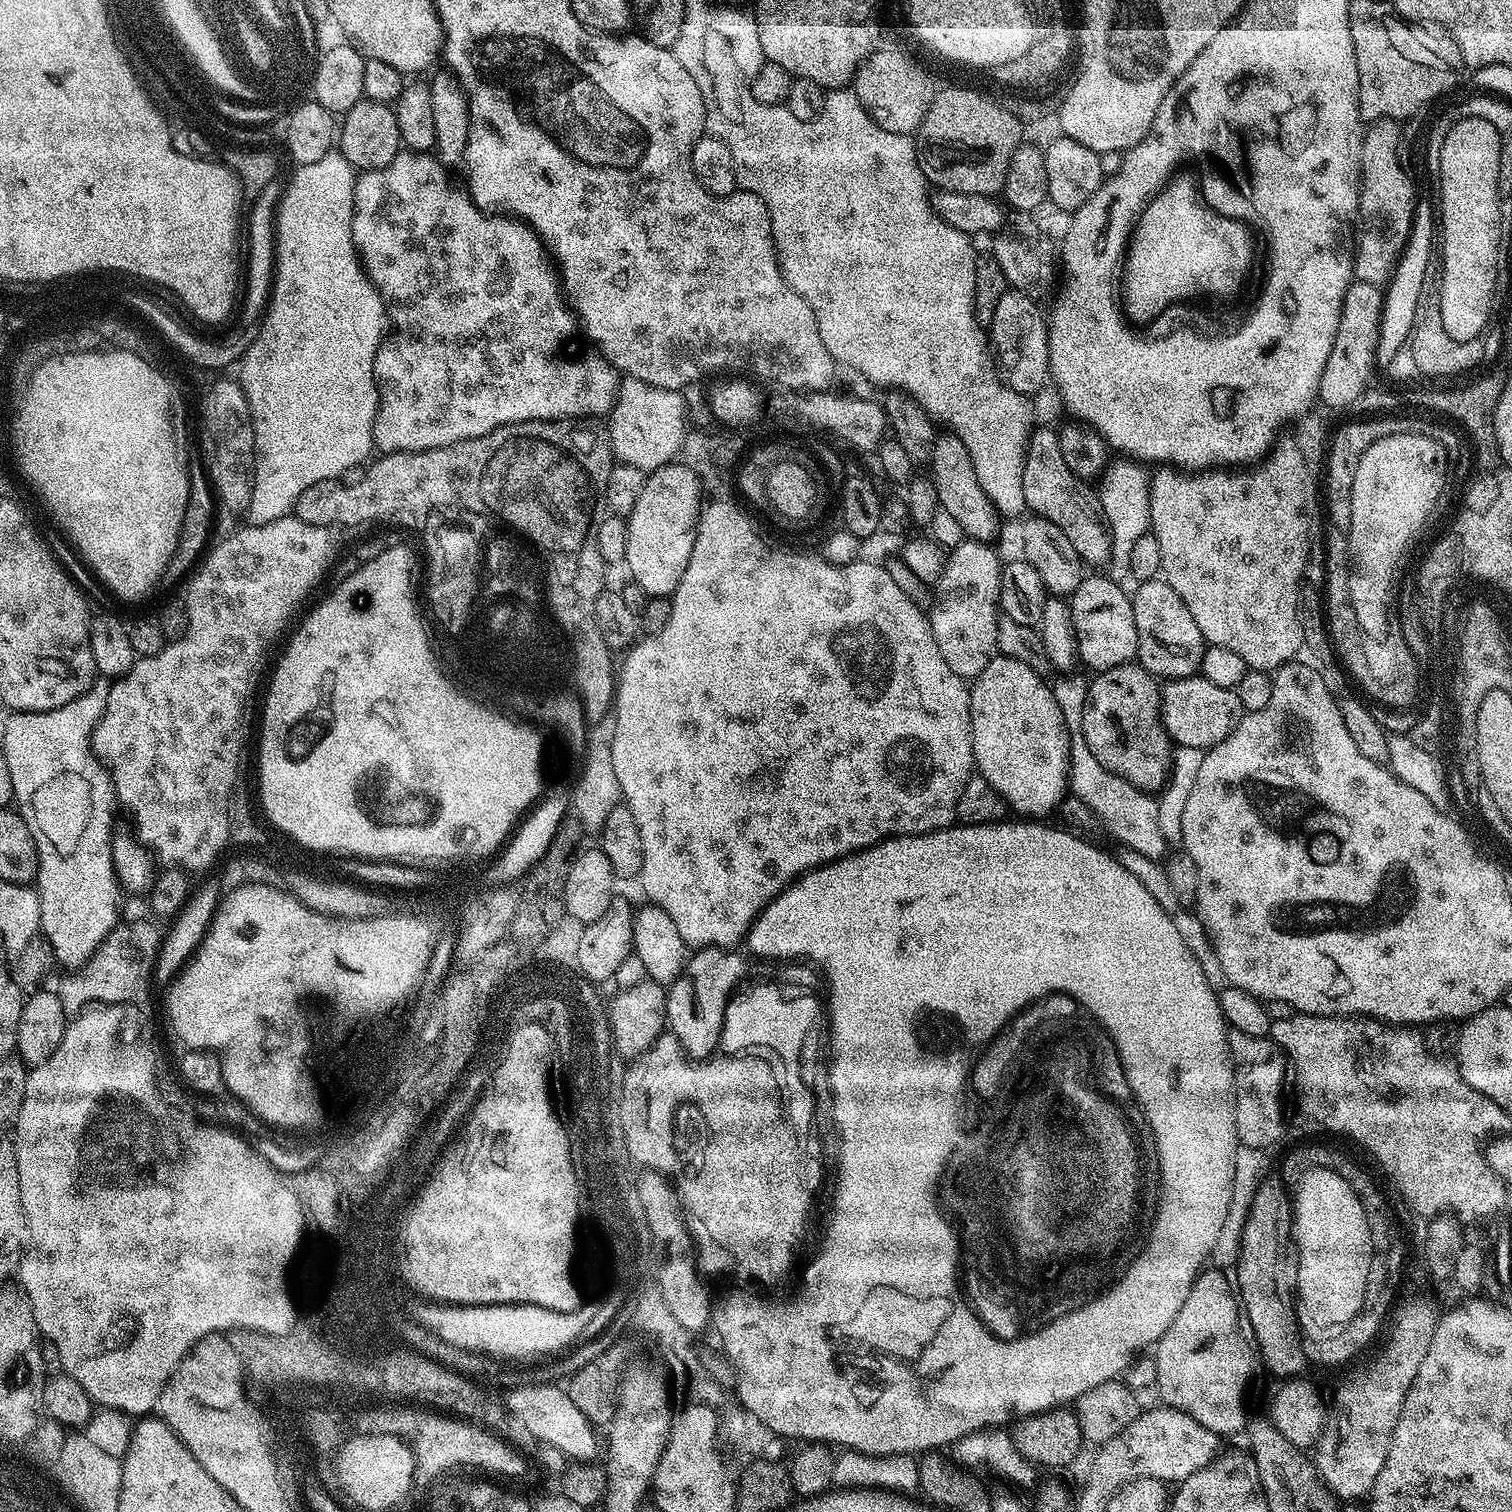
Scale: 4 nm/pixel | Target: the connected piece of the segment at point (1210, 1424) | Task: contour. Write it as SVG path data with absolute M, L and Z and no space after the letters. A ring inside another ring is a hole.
M1204 1270L1196 1277L1190 1294L1186 1294L1186 1302L1182 1302L1182 1310L1178 1310L1178 1318L1170 1322L1166 1334L1154 1345L1156 1361L1155 1387L1160 1388L1160 1396L1169 1408L1190 1414L1194 1422L1202 1422L1206 1430L1215 1436L1227 1438L1235 1432L1243 1433L1250 1419L1248 1412L1248 1383L1252 1380L1252 1371L1258 1368L1258 1353L1252 1339L1252 1327L1240 1307L1240 1297L1233 1281L1228 1280L1223 1271Z

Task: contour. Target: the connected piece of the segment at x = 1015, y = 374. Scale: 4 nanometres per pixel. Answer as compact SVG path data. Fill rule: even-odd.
M1010 288L998 302L994 318L988 325L989 341L996 355L997 372L1004 384L1023 396L1034 396L1048 384L1048 325L1041 305L1019 290Z

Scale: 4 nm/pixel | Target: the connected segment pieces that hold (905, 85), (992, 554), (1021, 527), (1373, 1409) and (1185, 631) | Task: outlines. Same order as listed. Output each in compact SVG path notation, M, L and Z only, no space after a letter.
M873 51L860 64L854 77L854 91L862 106L882 126L903 136L915 133L926 118L929 100L929 82L920 69L913 67L908 60L891 51Z
M964 539L947 553L944 571L935 581L934 595L930 600L930 619L934 642L946 658L946 666L954 674L975 678L986 670L992 657L997 655L996 639L1000 611L1000 569L1002 559L987 541Z
M1035 514L1025 515L1023 518L1012 518L1003 525L1002 540L1012 548L1017 548L1019 559L1030 562L1034 570L1038 570L1038 578L1042 578L1044 587L1053 597L1071 597L1076 587L1084 581L1086 565L1081 560L1078 550L1070 546L1070 538L1062 534L1054 522L1050 522L1044 516Z
M1412 1305L1400 1311L1396 1335L1387 1338L1380 1357L1365 1372L1346 1381L1337 1390L1336 1397L1330 1400L1324 1429L1314 1445L1317 1474L1340 1502L1367 1497L1371 1493L1386 1460L1388 1443L1400 1417L1404 1395L1418 1372L1418 1361L1424 1356L1424 1348L1428 1348L1428 1336L1434 1333L1430 1310L1426 1306Z
M1162 578L1145 580L1135 587L1131 597L1134 626L1138 626L1136 660L1140 667L1164 682L1197 675L1206 645L1202 630L1198 630L1190 610L1186 610L1186 602Z

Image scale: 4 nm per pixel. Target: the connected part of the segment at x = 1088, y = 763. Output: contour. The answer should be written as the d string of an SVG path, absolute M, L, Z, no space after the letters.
M1079 734L1071 737L1068 746L1068 774L1071 795L1081 800L1093 817L1108 827L1109 834L1121 840L1125 849L1132 849L1157 861L1165 855L1166 841L1162 838L1162 830L1158 830L1157 797L1134 787L1126 778L1106 770L1106 766L1102 766L1102 762L1090 754L1090 746L1086 746L1084 737Z

